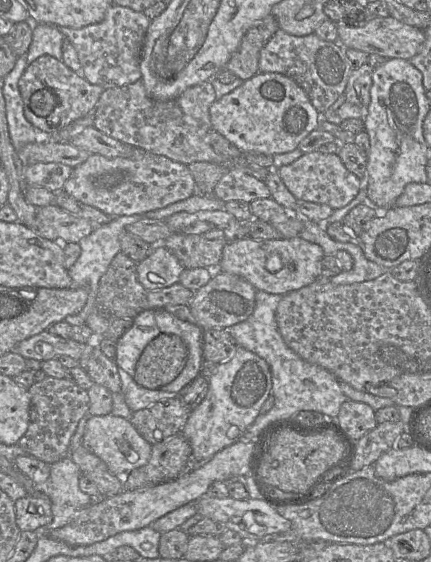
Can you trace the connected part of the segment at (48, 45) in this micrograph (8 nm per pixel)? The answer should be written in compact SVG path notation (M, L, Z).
M32 21L32 26L33 26L32 43L26 54L28 65L43 55L50 55L62 61L62 56L63 56L62 46L66 38L63 35L63 33L61 33L61 31L56 26L53 25L37 24L36 26L34 26L34 22Z

